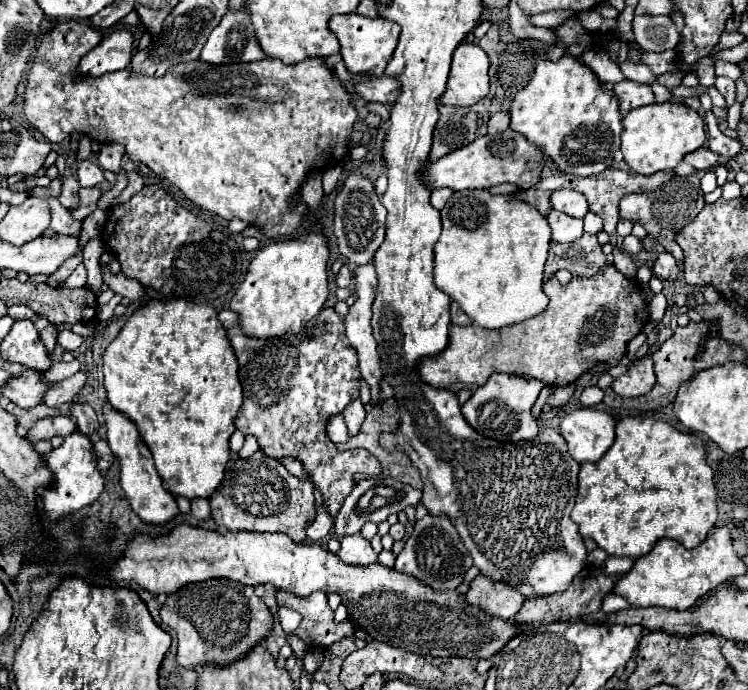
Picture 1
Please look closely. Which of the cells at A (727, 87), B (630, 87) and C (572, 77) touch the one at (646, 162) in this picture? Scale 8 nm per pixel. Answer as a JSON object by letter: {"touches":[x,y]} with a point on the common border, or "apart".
{"A":"apart","B":{"touches":[638,107]},"C":{"touches":[621,132]}}

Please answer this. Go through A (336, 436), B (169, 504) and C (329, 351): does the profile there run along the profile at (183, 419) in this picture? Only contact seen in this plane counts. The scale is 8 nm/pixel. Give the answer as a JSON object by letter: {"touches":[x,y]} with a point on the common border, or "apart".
{"A":"apart","B":{"touches":[139,435]},"C":{"touches":[238,376]}}

